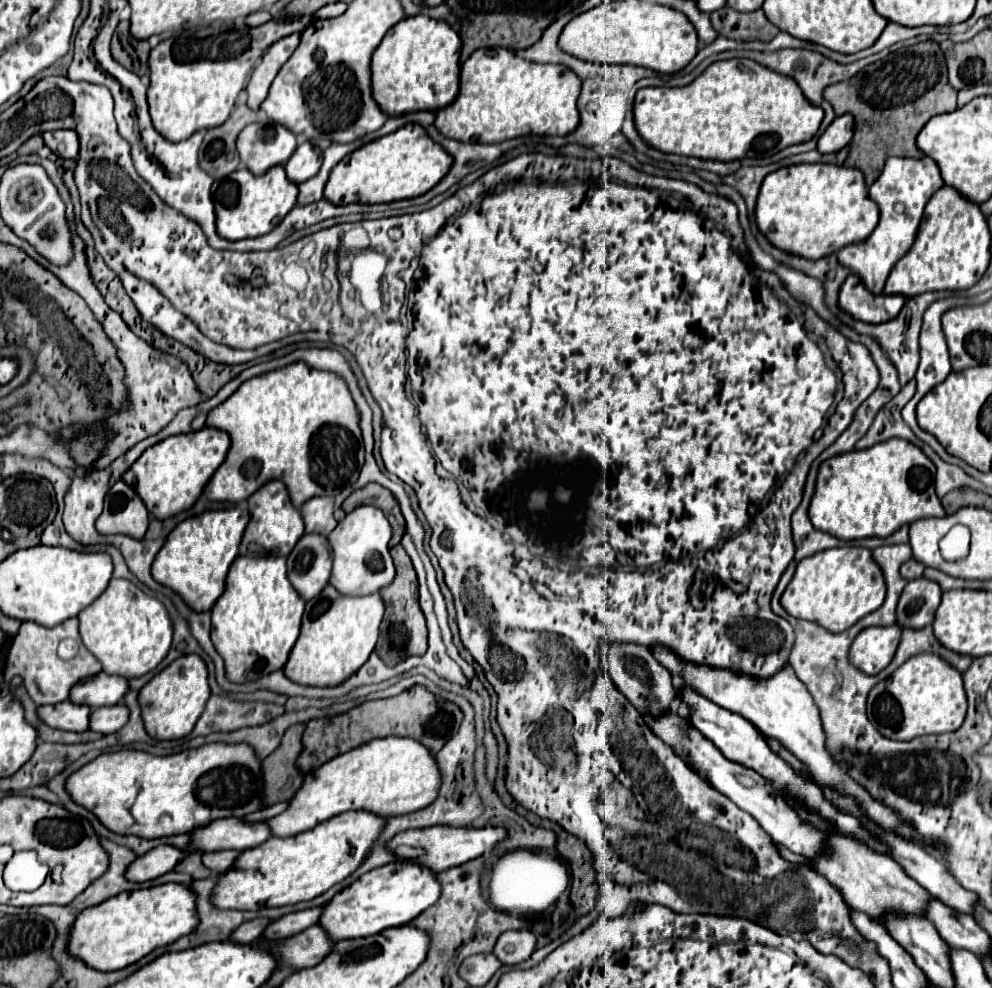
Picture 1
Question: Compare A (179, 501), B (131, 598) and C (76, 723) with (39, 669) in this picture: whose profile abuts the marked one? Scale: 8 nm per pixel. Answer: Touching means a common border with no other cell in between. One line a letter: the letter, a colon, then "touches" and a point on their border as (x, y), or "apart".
A: apart
B: touches (86, 645)
C: touches (53, 704)

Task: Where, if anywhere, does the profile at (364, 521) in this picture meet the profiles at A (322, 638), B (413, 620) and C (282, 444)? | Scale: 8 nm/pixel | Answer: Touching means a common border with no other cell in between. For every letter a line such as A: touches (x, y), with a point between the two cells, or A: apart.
A: touches (349, 594)
B: touches (395, 570)
C: apart

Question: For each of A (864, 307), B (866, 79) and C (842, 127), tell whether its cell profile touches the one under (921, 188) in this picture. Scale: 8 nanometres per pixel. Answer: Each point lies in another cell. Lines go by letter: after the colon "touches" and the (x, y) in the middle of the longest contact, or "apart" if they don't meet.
A: touches (864, 283)
B: touches (891, 156)
C: apart

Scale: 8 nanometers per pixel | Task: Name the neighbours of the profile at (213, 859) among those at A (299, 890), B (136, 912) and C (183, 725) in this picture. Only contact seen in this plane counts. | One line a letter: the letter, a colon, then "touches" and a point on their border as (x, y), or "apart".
A: touches (234, 864)
B: apart
C: apart

